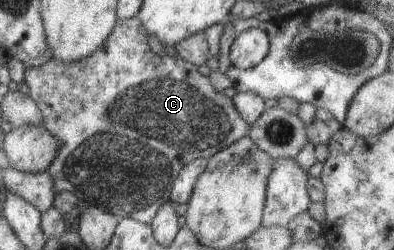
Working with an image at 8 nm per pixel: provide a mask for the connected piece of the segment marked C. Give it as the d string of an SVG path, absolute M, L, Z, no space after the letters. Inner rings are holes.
M137 16L126 20L118 18L117 23L113 26L111 33L103 42L103 45L99 46L91 55L74 62L65 63L57 58L52 58L42 66L26 68L24 71L24 81L29 86L29 96L33 98L33 101L38 105L42 113L43 127L48 129L60 141L57 155L48 167L54 181L56 193L62 191L71 192L79 200L87 201L90 206L102 207L105 211L116 215L117 218L133 218L138 222L150 224L157 210L164 203L170 201L170 191L174 184L175 175L186 163L197 158L208 160L224 147L247 136L250 125L241 117L241 114L235 107L234 101L223 95L223 92L218 92L211 85L205 70L177 55L155 54L155 52L151 51L147 38L143 24Z

